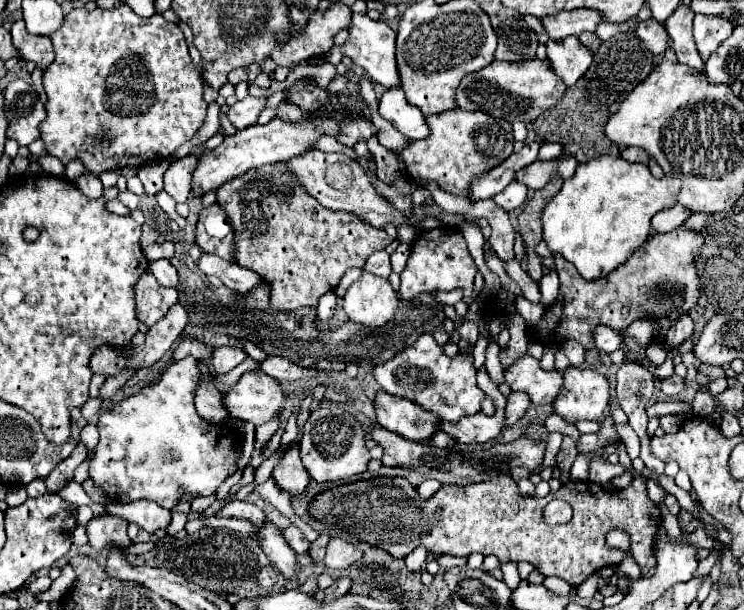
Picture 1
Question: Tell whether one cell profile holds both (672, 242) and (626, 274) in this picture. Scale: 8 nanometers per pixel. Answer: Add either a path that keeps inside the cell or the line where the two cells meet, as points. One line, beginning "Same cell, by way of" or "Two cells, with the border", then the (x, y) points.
Same cell, by way of (659, 270)

